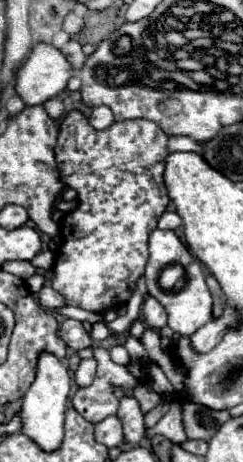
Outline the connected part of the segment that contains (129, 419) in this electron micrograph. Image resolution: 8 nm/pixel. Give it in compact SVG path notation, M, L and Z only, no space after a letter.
M133 396L121 398L117 418L123 422L123 440L131 446L139 444L145 436L145 424L143 424L143 414L139 410L139 402Z

